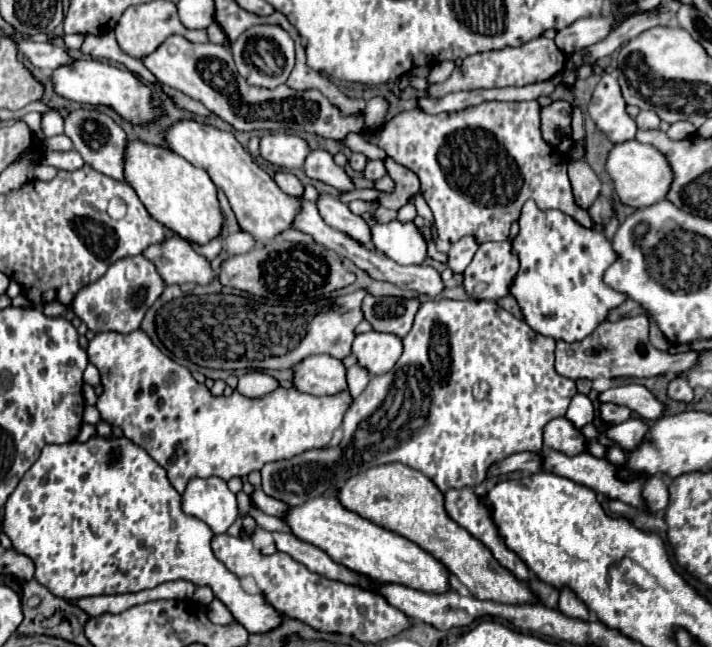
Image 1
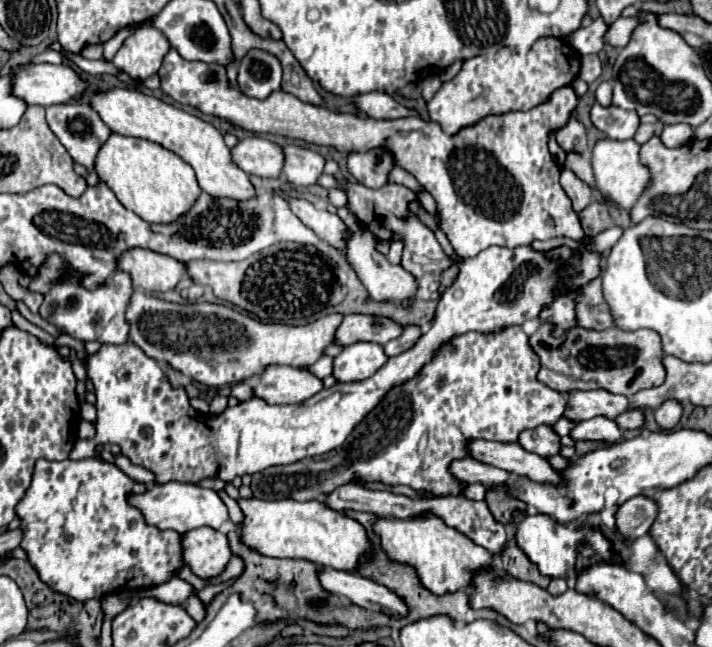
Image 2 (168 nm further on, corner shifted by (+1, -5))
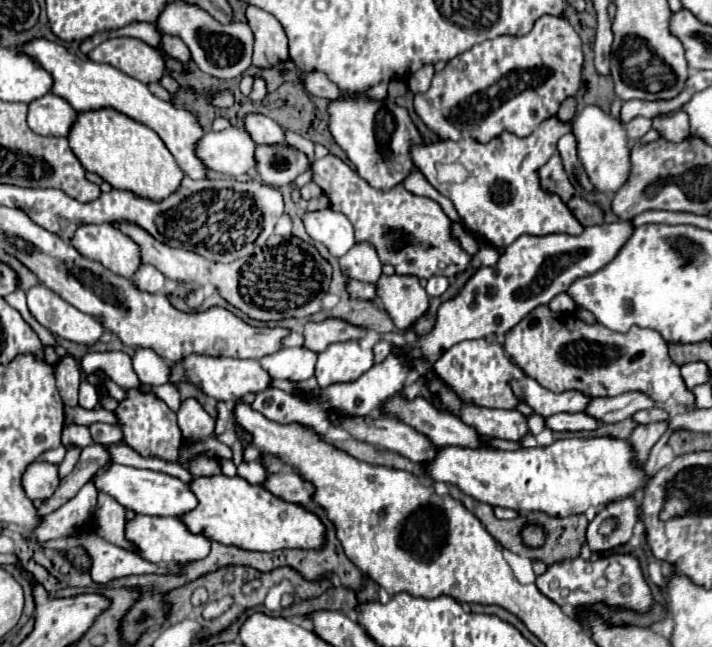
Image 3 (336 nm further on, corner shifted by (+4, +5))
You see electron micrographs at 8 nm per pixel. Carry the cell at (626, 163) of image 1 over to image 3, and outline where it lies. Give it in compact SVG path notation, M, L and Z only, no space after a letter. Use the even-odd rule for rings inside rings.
M585 106L571 122L571 132L577 140L577 156L587 172L589 180L599 192L617 192L629 178L629 152L631 142L625 128L611 114L605 114L599 106Z

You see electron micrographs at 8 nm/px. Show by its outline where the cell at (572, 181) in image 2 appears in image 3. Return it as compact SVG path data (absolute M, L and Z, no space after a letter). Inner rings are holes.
M553 154L549 158L549 162L539 168L539 180L541 180L543 190L547 190L551 194L557 194L563 202L567 202L575 192L575 188L569 182L569 176L563 170L559 154Z

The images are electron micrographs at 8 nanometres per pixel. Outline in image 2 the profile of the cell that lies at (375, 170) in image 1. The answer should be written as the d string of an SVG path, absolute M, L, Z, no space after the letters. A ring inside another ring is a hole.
M348 184L348 198L350 204L348 208L360 218L362 226L368 228L376 240L394 240L394 238L402 238L404 240L404 252L402 252L402 268L406 272L410 272L412 276L420 278L424 272L430 272L434 276L438 276L444 268L448 268L452 264L452 260L444 254L442 246L438 244L434 232L430 228L426 228L416 216L410 214L408 210L408 202L416 200L416 194L412 190L408 190L402 184L384 184L378 190L366 188L362 184Z

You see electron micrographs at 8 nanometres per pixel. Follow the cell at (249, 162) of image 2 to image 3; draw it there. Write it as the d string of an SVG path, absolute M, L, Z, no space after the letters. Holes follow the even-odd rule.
M227 128L223 132L205 132L195 142L195 156L207 170L225 176L241 176L255 168L255 142L243 128Z

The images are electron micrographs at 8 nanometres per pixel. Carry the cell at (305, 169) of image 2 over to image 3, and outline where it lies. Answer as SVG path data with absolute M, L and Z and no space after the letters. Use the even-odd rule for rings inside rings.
M247 114L243 120L243 128L251 134L255 144L285 144L283 128L263 114Z

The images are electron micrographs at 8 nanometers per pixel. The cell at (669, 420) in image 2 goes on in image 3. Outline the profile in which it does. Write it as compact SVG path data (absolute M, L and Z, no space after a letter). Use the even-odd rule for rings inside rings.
M657 422L657 424L647 424L647 426L637 426L627 442L629 446L633 448L633 454L635 454L635 464L643 464L647 462L647 456L649 456L649 450L653 448L653 444L665 434L667 430L667 422Z

